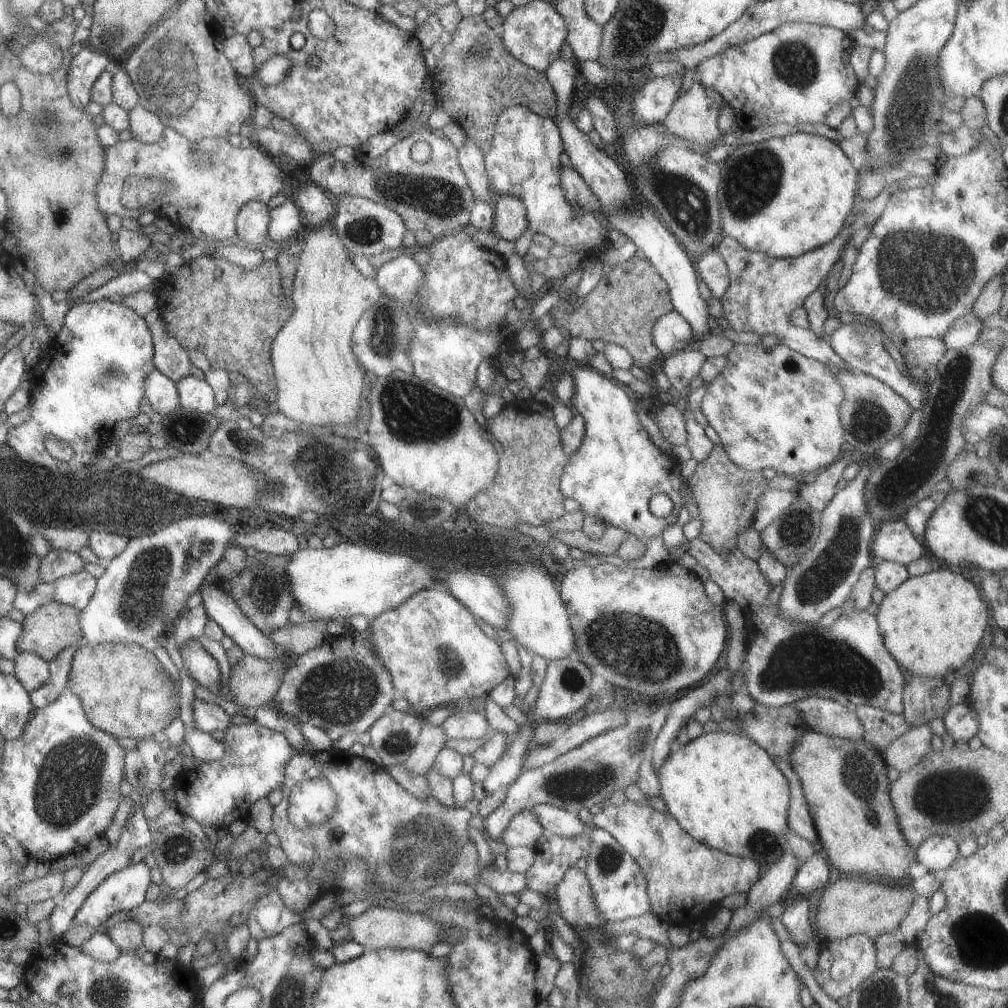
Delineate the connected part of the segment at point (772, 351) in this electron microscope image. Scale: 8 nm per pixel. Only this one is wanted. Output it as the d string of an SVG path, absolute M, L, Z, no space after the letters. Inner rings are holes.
M761 342L756 345L736 343L726 357L723 371L707 385L701 409L733 463L749 471L774 468L780 476L801 479L840 458L846 446L840 414L845 392L827 365L793 351L784 343L766 349Z

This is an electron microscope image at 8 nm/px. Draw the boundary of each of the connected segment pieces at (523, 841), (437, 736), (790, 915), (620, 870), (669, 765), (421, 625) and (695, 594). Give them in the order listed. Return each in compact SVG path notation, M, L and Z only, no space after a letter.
M522 809L511 818L500 842L508 847L534 847L543 830L536 815L530 809Z
M424 721L418 740L413 746L410 756L403 762L411 773L426 774L432 769L438 753L445 747L446 741L442 727Z
M796 898L786 910L784 909L784 914L780 917L788 929L790 939L797 945L808 944L814 939L811 920L808 917L811 906L809 898Z
M595 827L591 831L591 845L587 856L586 878L591 884L595 903L599 913L610 922L619 922L626 918L636 918L651 912L647 895L647 880L634 860L623 846L604 829Z
M718 730L717 732L710 732L709 734L702 733L698 738L695 738L687 745L673 750L665 763L659 768L657 772L659 778L659 796L664 800L668 813L670 813L678 824L698 842L705 844L713 849L721 850L722 852L742 857L743 859L752 859L760 866L767 864L770 866L774 864L782 855L784 851L790 850L789 842L786 838L786 833L790 830L788 824L788 807L790 804L790 789L788 779L782 774L778 765L772 760L772 757L762 748L756 741L744 734L735 734Z
M436 584L425 586L395 609L371 618L368 630L373 651L390 673L395 696L404 698L421 717L450 702L470 702L477 697L486 697L510 675L499 638L488 637L474 622L474 615L457 598Z
M670 560L645 569L616 566L603 561L587 563L560 574L560 581L559 593L574 633L574 655L592 674L605 678L608 688L620 686L648 696L670 696L696 686L724 652L728 630L723 605L712 603L706 597L703 581L698 575L676 561Z

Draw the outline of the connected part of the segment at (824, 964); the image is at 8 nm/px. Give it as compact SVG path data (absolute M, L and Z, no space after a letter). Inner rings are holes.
M855 934L845 939L832 939L823 943L818 963L813 972L820 988L837 1001L842 996L848 996L878 969L875 939L871 939L865 934Z

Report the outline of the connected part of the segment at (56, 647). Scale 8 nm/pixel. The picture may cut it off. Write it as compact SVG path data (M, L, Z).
M49 602L37 608L32 614L27 614L23 620L23 631L17 642L20 653L34 653L44 660L51 661L60 651L74 645L83 639L79 614L80 609L61 602Z

